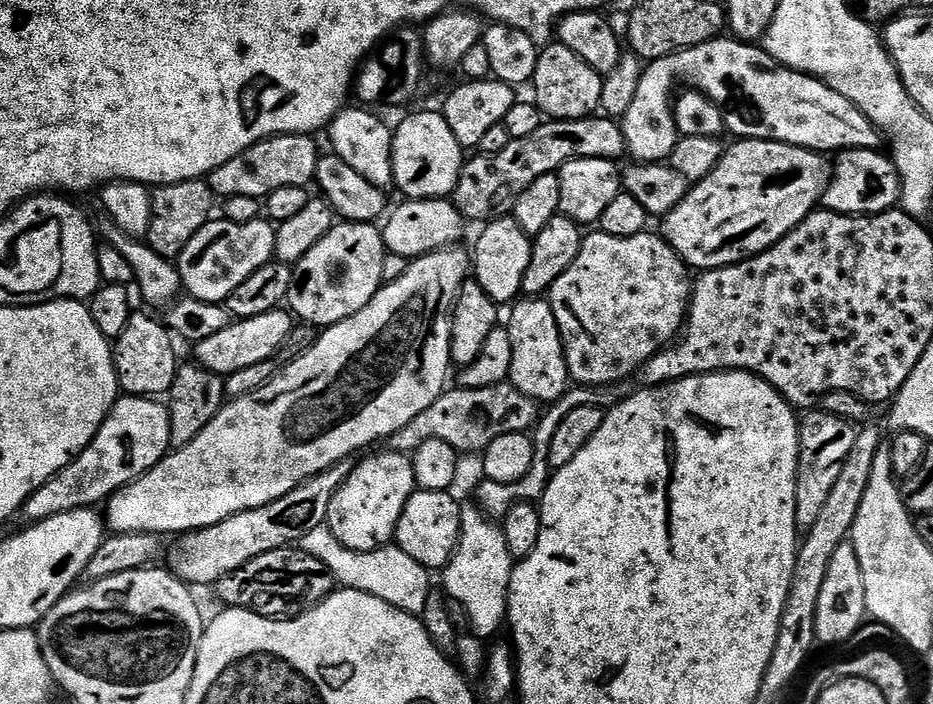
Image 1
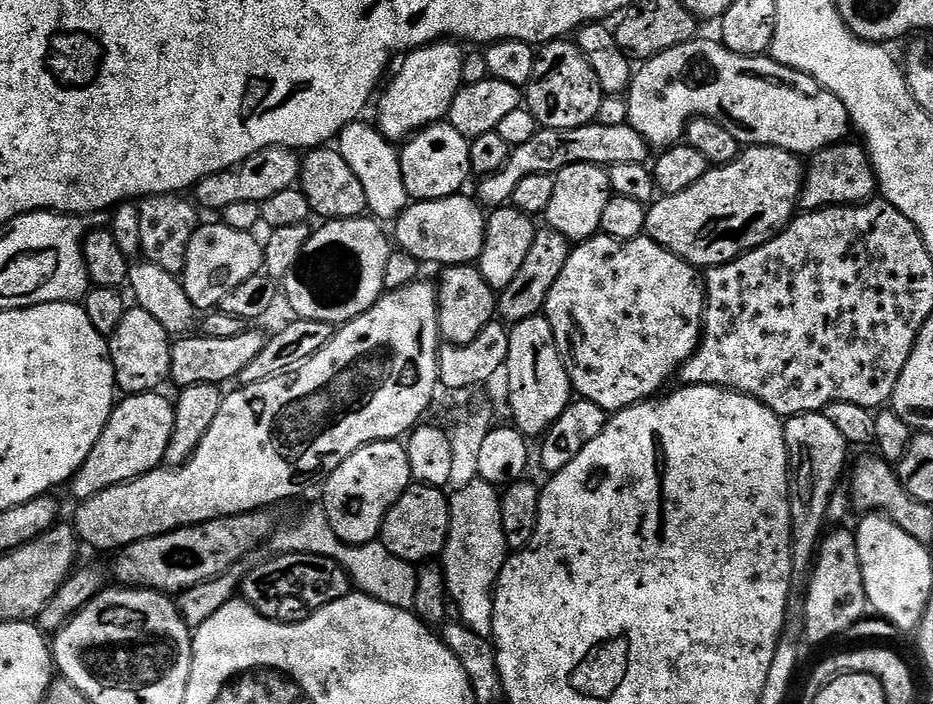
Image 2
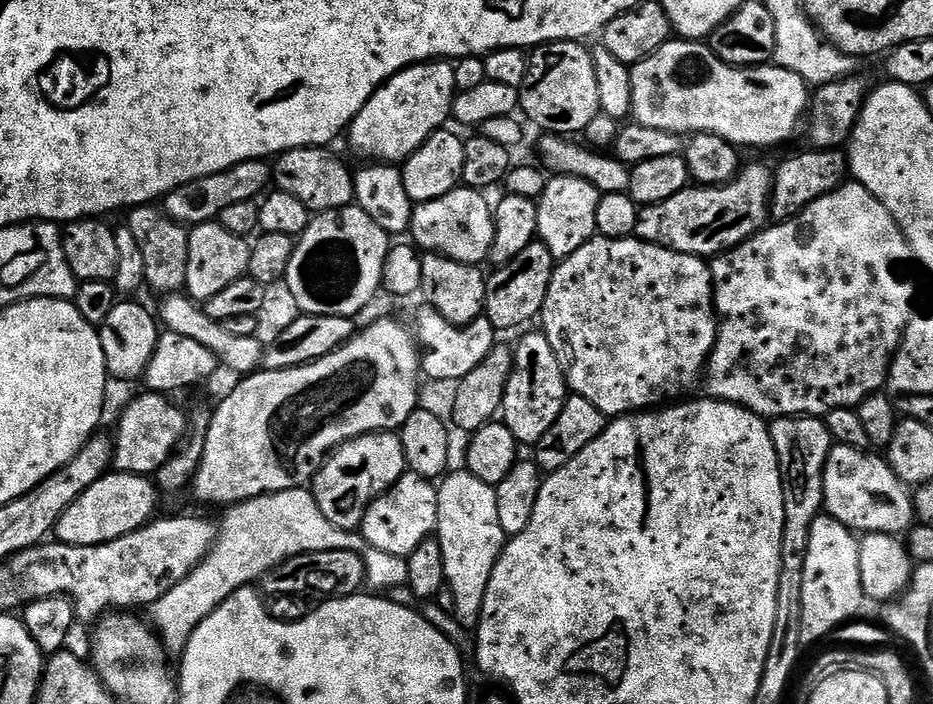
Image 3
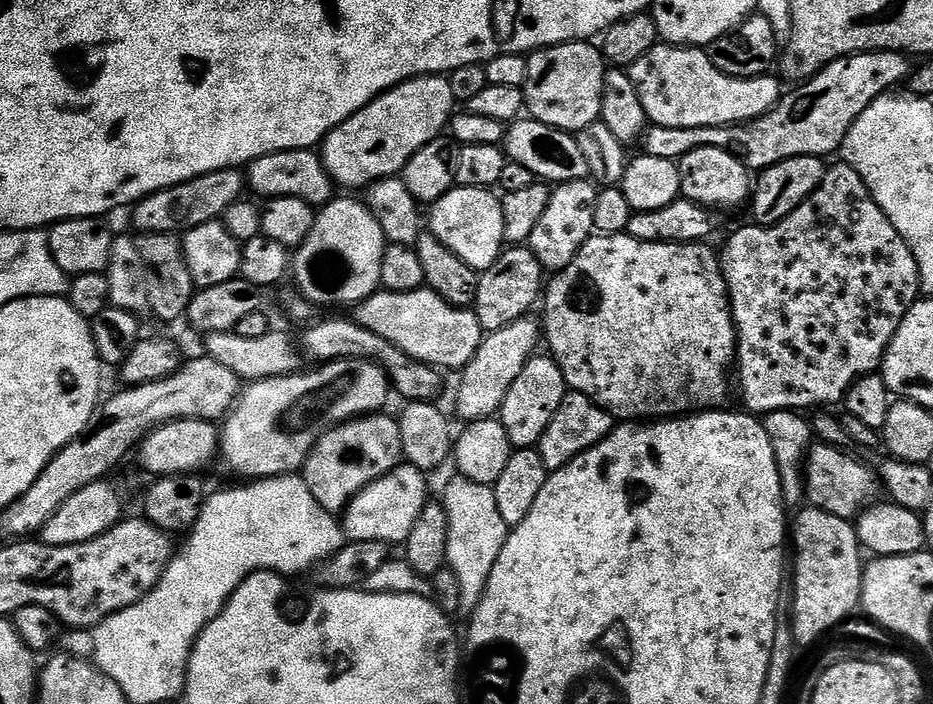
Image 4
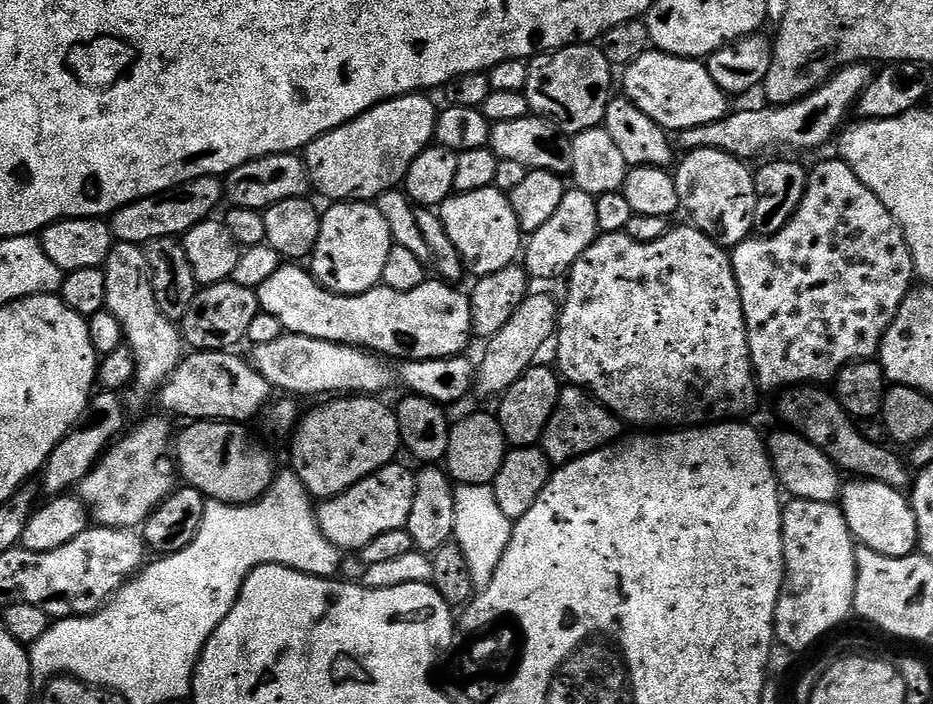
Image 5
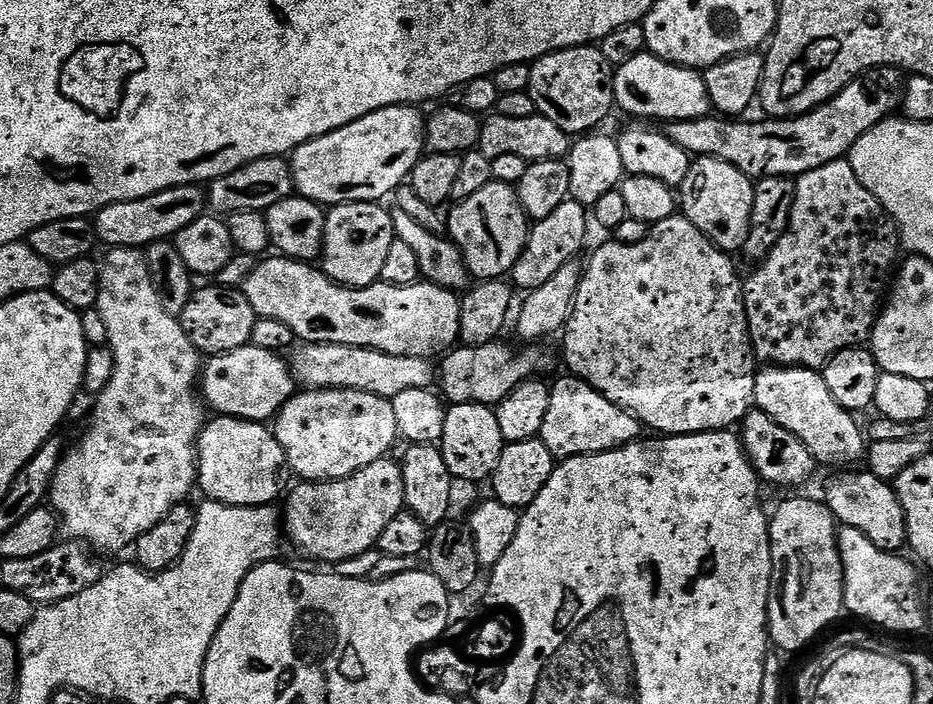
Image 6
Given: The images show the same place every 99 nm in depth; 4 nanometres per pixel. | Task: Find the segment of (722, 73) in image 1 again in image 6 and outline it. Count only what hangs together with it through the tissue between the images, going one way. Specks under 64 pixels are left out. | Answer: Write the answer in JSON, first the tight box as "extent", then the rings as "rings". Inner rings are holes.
{"extent":[614,50,709,120],"rings":[[[645,50],[614,72],[615,107],[644,120],[685,120],[709,115],[708,91],[703,75],[697,69],[683,68],[666,62]]]}

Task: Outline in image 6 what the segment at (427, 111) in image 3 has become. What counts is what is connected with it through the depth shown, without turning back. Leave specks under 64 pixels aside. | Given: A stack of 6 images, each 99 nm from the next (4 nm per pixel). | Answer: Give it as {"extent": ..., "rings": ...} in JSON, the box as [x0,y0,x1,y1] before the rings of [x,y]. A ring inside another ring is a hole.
{"extent":[290,104,425,206],"rings":[[[399,104],[382,110],[374,110],[374,114],[366,114],[330,134],[322,134],[302,146],[298,146],[290,154],[292,165],[292,183],[299,195],[313,200],[321,206],[337,204],[357,204],[358,202],[383,201],[383,196],[391,197],[401,184],[411,177],[414,166],[425,155],[424,122],[425,113],[419,107],[410,104]]]}

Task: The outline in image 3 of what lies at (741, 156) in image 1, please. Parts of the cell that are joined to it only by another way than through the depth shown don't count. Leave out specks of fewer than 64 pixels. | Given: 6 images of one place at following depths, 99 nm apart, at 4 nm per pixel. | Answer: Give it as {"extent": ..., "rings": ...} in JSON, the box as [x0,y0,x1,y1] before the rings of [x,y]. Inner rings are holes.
{"extent":[635,164,774,258],"rings":[[[752,164],[741,167],[736,173],[736,179],[728,184],[711,186],[689,186],[682,189],[674,198],[666,198],[666,202],[645,204],[638,214],[638,226],[635,235],[648,244],[657,244],[663,248],[672,248],[675,252],[715,258],[722,252],[736,248],[751,236],[757,236],[770,220],[770,201],[772,199],[772,183],[774,172],[764,164]]]}

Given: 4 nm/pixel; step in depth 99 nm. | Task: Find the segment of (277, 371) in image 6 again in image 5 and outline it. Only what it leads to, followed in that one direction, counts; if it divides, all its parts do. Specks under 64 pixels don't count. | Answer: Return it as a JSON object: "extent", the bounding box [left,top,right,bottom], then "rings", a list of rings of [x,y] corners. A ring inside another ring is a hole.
{"extent":[158,351,274,422],"rings":[[[235,351],[197,352],[185,355],[184,359],[161,386],[158,399],[165,413],[185,416],[185,421],[227,420],[229,422],[249,422],[260,411],[269,407],[274,390],[258,374],[258,370],[247,359],[235,356]]]}

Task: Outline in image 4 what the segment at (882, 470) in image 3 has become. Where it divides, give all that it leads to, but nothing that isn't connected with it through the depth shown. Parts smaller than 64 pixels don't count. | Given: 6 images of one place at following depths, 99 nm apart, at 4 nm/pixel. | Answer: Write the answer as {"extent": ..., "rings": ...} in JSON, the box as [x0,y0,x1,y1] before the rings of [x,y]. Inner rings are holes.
{"extent":[803,442,878,521],"rings":[[[816,442],[807,453],[803,469],[806,500],[811,507],[821,508],[843,520],[855,521],[873,503],[872,495],[878,490],[878,476],[856,456],[844,452],[843,447]]]}

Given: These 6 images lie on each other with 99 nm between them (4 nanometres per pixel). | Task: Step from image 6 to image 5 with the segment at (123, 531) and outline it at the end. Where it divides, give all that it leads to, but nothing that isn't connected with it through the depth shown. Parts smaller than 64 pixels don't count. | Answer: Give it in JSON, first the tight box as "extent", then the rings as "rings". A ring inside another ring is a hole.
{"extent":[78,243,186,529],"rings":[[[113,243],[103,270],[106,274],[106,311],[122,322],[126,346],[134,354],[134,388],[140,392],[159,393],[186,355],[181,329],[158,310],[150,266],[146,266],[146,254],[141,245]],[[148,416],[141,424],[133,428],[131,425],[108,447],[78,485],[80,500],[99,527],[139,529],[144,519],[177,487],[174,428],[172,432],[171,426],[163,420],[165,417],[160,416]]]}

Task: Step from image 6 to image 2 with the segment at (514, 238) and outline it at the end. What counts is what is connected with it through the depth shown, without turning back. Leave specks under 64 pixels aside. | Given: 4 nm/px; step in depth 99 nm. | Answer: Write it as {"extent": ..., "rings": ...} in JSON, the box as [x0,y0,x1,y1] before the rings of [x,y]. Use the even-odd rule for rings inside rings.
{"extent":[394,194,485,266],"rings":[[[457,194],[441,200],[418,200],[409,203],[408,209],[394,221],[394,240],[399,251],[414,254],[414,258],[418,258],[424,266],[476,264],[484,245],[485,223],[485,209],[471,195]]]}

